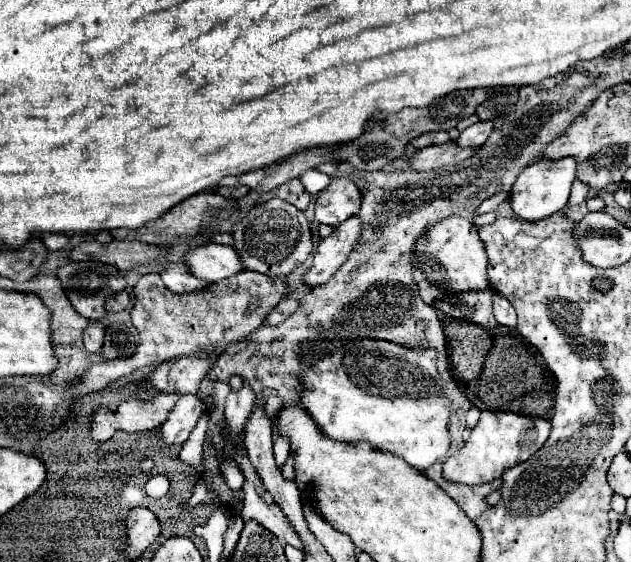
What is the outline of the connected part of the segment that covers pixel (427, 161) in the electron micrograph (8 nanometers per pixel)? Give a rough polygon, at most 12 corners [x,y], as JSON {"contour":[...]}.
{"contour":[[453,140],[417,150],[415,170],[459,164],[479,148],[461,148]]}

